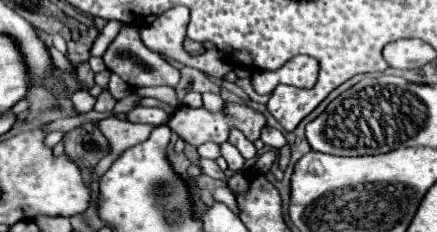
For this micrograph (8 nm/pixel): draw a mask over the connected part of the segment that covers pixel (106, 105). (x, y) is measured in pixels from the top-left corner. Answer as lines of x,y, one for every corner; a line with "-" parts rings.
106,90
102,92
98,97
94,109
97,112
111,112
116,104
116,100

